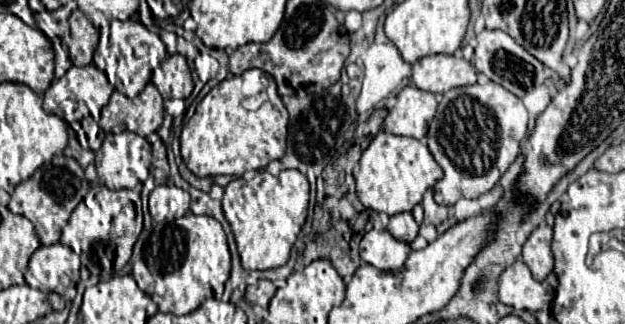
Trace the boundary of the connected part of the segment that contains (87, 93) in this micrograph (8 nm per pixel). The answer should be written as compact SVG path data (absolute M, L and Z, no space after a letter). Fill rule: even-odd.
M107 76L104 77L102 83L96 83L96 85L94 83L90 83L90 85L66 85L66 79L64 79L64 83L58 83L58 95L56 97L54 95L46 95L46 92L44 93L43 109L58 115L68 124L79 121L87 135L90 149L96 152L100 149L106 136L103 132L103 139L99 138L101 129L98 121L100 119L101 108L107 105L113 91L114 88L108 82Z

